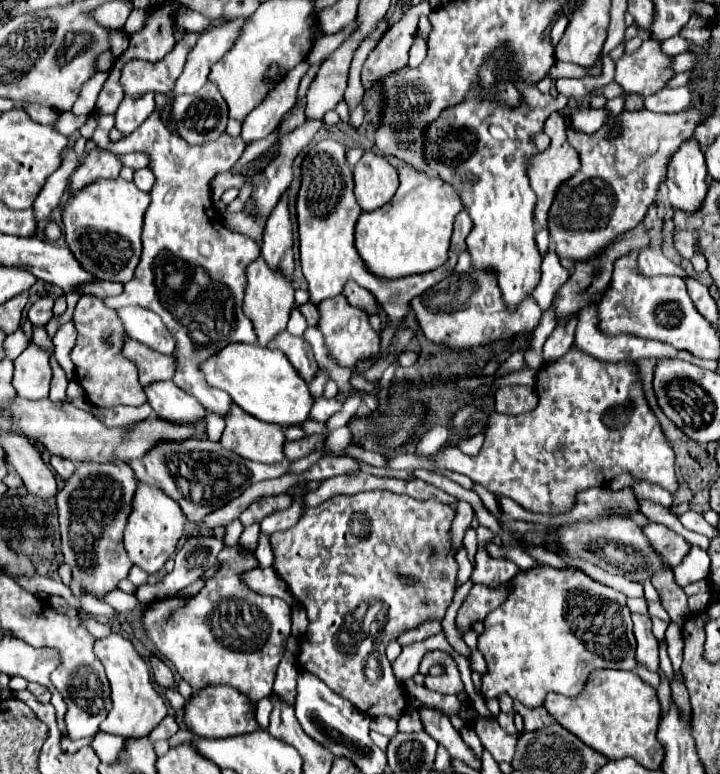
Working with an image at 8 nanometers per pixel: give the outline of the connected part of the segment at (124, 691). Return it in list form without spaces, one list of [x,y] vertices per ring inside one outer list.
[[[110,634],[102,640],[96,640],[94,654],[104,664],[110,686],[112,686],[112,710],[108,718],[100,724],[102,732],[116,734],[122,738],[146,738],[166,716],[166,704],[162,696],[150,684],[150,672],[146,662],[138,656],[132,642],[120,634]]]

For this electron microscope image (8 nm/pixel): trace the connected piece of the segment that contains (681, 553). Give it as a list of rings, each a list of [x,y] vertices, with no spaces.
[[[652,522],[650,526],[644,528],[644,534],[650,540],[652,548],[656,552],[660,552],[666,562],[680,564],[688,556],[690,544],[682,536],[678,536],[676,532],[672,532],[670,528],[666,528],[664,524]]]

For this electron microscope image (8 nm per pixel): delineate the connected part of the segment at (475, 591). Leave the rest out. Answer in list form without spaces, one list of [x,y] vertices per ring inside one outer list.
[[[508,582],[502,584],[498,590],[490,590],[482,584],[474,584],[472,590],[468,592],[464,604],[458,610],[458,618],[456,618],[458,630],[466,632],[472,626],[472,622],[484,620],[486,614],[490,614],[494,608],[498,608],[506,598],[506,588],[508,588]]]

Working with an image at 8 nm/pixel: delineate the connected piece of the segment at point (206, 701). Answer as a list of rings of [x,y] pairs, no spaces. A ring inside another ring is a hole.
[[[204,686],[202,690],[194,692],[188,704],[184,706],[182,722],[192,734],[202,738],[228,738],[260,728],[254,720],[254,704],[230,686]]]

